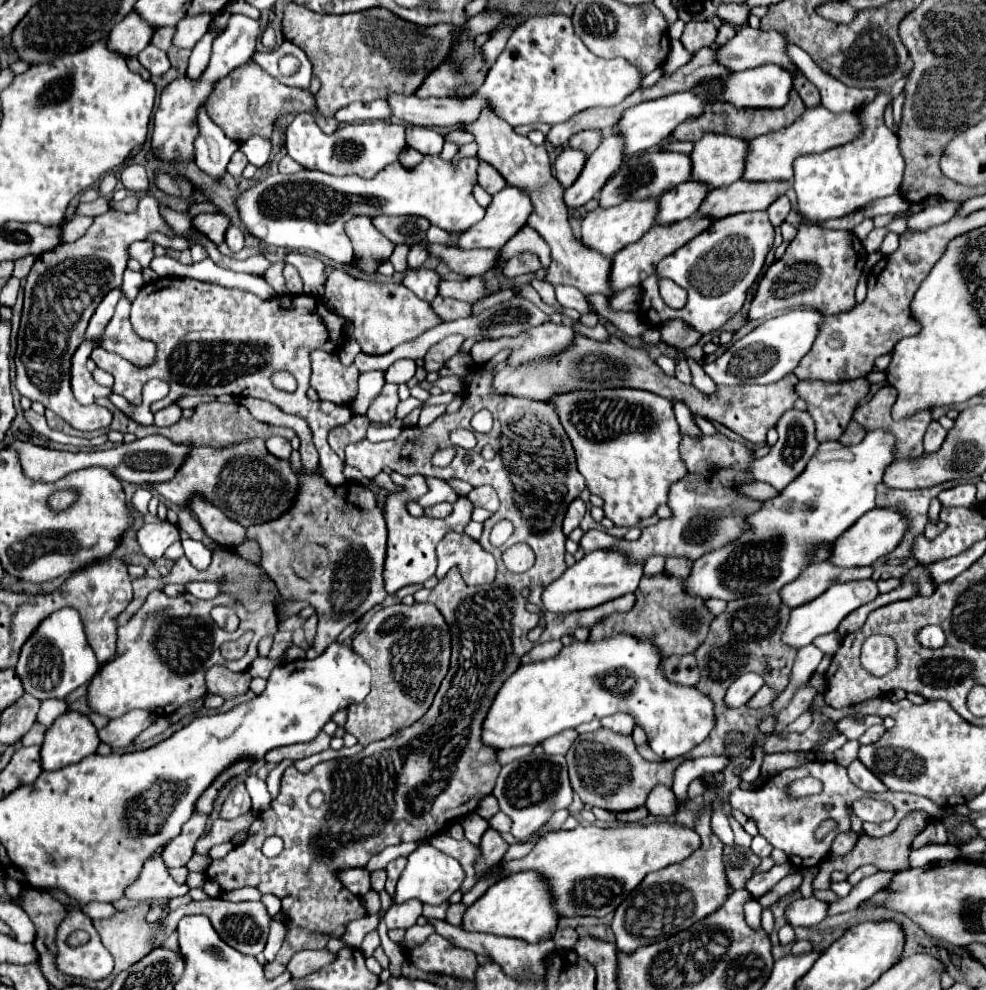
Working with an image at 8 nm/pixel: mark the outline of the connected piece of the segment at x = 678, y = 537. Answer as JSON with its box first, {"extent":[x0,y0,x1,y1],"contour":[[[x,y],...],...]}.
{"extent":[579,434,761,562],"contour":[[[683,434],[679,452],[687,468],[687,474],[669,488],[669,508],[673,512],[671,518],[659,520],[655,526],[643,528],[641,538],[635,542],[617,540],[603,530],[589,530],[581,538],[579,546],[583,546],[585,552],[597,548],[619,548],[625,554],[629,554],[635,562],[643,562],[651,554],[685,556],[689,560],[697,560],[703,554],[719,550],[727,542],[739,538],[743,530],[749,528],[747,518],[761,508],[759,500],[751,500],[745,494],[737,492],[737,486],[751,482],[751,478],[747,478],[747,470],[753,462],[753,450],[749,450],[741,442],[725,438],[723,434],[703,434],[701,438]]]}

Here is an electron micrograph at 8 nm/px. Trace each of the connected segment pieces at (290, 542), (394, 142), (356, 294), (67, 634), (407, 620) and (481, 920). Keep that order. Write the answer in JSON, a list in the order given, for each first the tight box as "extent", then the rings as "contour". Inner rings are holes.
[{"extent":[243,398,385,658],"contour":[[[243,398],[243,406],[253,414],[259,416],[261,422],[275,424],[275,426],[289,426],[301,438],[301,458],[305,470],[301,472],[301,486],[299,496],[293,508],[283,514],[283,518],[275,522],[267,522],[263,526],[247,528],[247,540],[255,540],[263,552],[263,570],[267,570],[269,578],[277,584],[281,598],[285,600],[307,600],[318,615],[318,627],[315,644],[307,650],[307,658],[321,656],[329,644],[337,640],[337,636],[359,616],[371,610],[375,604],[385,600],[383,590],[383,558],[385,558],[385,518],[383,510],[377,506],[375,496],[369,488],[359,482],[347,482],[343,486],[331,486],[323,478],[315,476],[317,466],[317,450],[311,442],[311,430],[301,418],[291,414],[283,414],[283,410],[275,408],[275,404],[259,400],[259,398]],[[305,544],[321,544],[329,550],[329,566],[321,578],[303,580],[291,568],[291,554]]]},{"extent":[287,114,405,178],"contour":[[[299,114],[287,128],[287,154],[309,170],[319,170],[333,176],[357,174],[361,178],[373,178],[385,166],[397,162],[399,152],[405,148],[405,124],[399,122],[361,122],[361,124],[343,124],[333,134],[319,130],[311,114]]]},{"extent":[323,270,439,354],"contour":[[[335,270],[325,284],[323,302],[337,314],[351,318],[355,324],[355,340],[363,346],[365,354],[387,354],[395,346],[415,340],[421,332],[439,324],[439,316],[433,308],[415,298],[411,290],[397,282],[371,282],[363,278],[353,278],[345,270]]]},{"extent":[17,608,99,700],"contour":[[[63,608],[47,618],[39,630],[23,644],[17,662],[17,674],[23,682],[25,692],[37,700],[65,698],[75,688],[87,684],[97,674],[97,670],[99,664],[95,662],[93,650],[87,646],[81,616],[73,608]]]},{"extent":[347,604,451,746],"contour":[[[393,604],[371,618],[353,638],[353,648],[371,664],[373,686],[361,704],[349,708],[347,732],[353,734],[361,746],[367,746],[415,724],[415,720],[429,710],[449,670],[451,634],[443,614],[433,604]]]},{"extent":[463,870,559,942],"contour":[[[537,870],[513,872],[501,878],[473,906],[469,906],[463,918],[465,930],[523,938],[527,942],[539,942],[541,938],[543,940],[551,938],[557,926],[559,926],[559,914],[555,910],[555,896],[553,896],[551,884]]]}]

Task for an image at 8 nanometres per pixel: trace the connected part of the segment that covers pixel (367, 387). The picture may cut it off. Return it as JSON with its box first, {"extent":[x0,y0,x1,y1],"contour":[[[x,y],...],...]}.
{"extent":[351,372,385,414],"contour":[[[365,372],[365,374],[361,374],[359,376],[359,396],[353,402],[351,410],[355,414],[365,414],[367,406],[371,404],[375,394],[379,394],[383,384],[385,384],[385,374],[383,372]]]}

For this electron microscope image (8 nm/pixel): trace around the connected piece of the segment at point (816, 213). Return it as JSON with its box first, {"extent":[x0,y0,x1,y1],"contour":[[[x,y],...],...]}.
{"extent":[787,90,903,224],"contour":[[[883,90],[863,108],[863,122],[867,122],[867,134],[859,142],[849,142],[847,146],[837,146],[823,154],[807,154],[795,160],[795,192],[799,200],[801,216],[787,216],[791,224],[815,222],[841,218],[855,210],[861,210],[865,204],[899,194],[903,180],[903,156],[899,152],[899,138],[893,130],[883,124],[883,110],[891,102],[891,92]]]}

